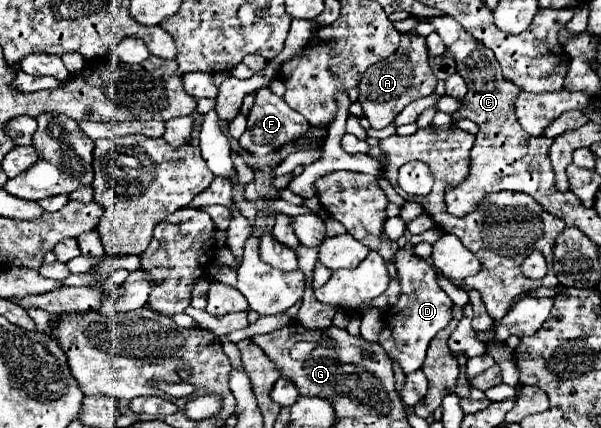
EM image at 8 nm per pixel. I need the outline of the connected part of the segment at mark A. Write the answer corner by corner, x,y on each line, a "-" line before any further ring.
402,33
400,47
394,55
374,63
366,69
362,81
358,83
358,103
364,107
364,115
374,129
382,129
394,121
394,117
412,101
426,97
436,87
436,75
428,65
428,49
426,37

